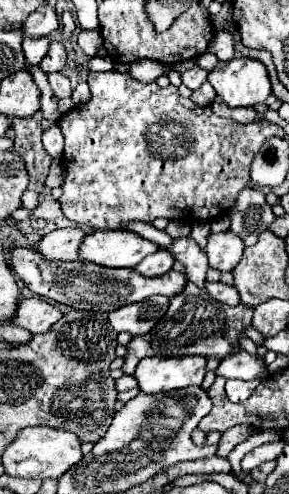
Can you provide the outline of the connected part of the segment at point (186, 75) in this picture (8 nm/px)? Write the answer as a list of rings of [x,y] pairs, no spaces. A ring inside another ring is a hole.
[[[194,65],[190,71],[184,71],[180,77],[182,77],[182,83],[184,83],[188,89],[196,91],[196,89],[200,89],[200,87],[206,83],[208,71],[202,69],[202,67],[198,67],[198,65]]]

